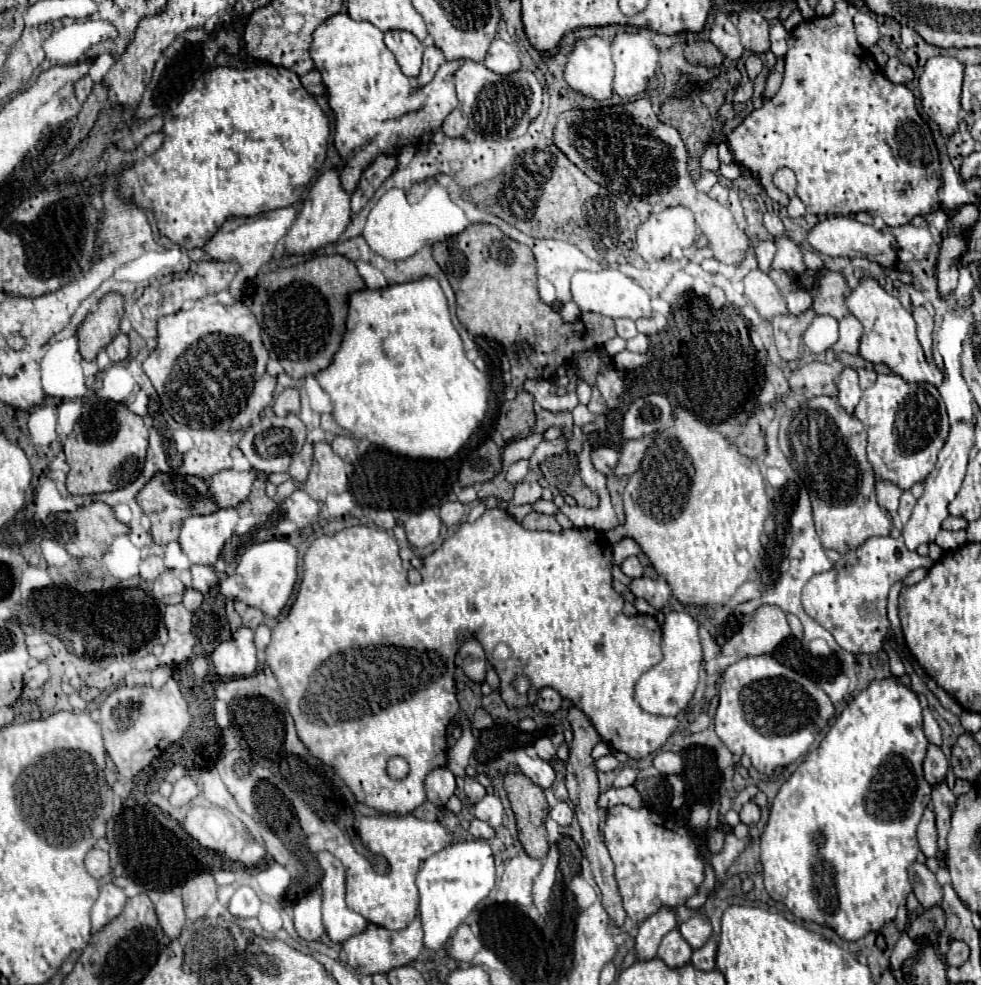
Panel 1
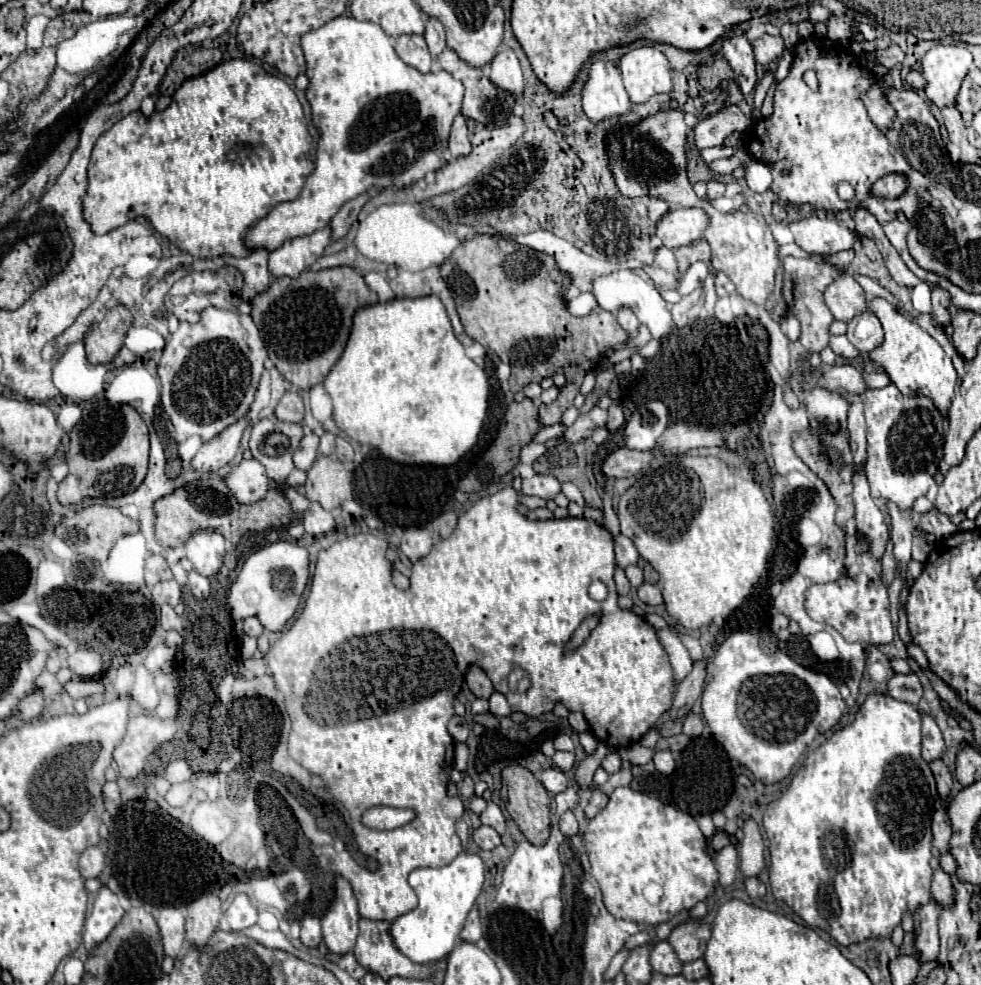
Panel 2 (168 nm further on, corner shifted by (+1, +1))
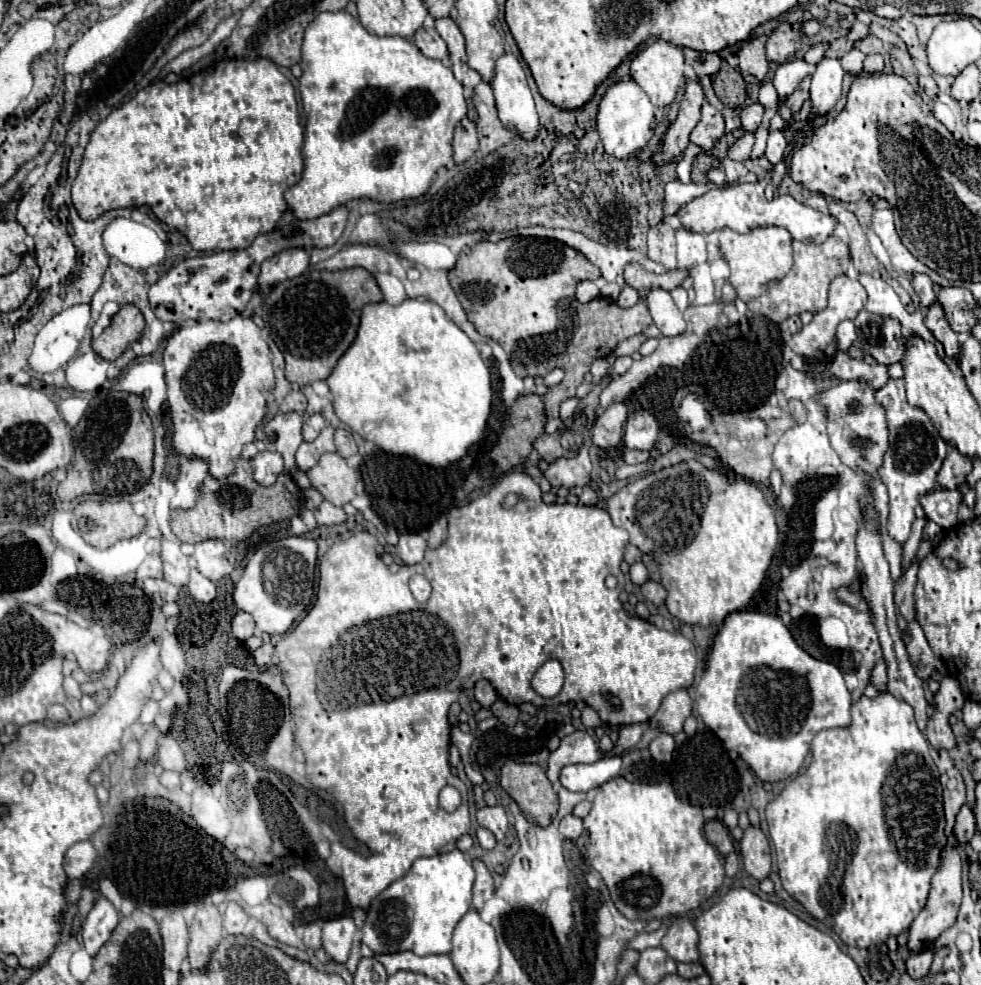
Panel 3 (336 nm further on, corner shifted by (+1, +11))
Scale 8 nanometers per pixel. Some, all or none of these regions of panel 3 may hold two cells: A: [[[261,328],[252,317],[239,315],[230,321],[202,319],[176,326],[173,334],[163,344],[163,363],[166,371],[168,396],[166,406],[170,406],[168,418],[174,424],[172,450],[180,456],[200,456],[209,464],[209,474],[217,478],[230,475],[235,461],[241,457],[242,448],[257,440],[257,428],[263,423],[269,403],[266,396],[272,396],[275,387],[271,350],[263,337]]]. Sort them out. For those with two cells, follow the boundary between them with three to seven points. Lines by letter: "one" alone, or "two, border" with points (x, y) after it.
A: one

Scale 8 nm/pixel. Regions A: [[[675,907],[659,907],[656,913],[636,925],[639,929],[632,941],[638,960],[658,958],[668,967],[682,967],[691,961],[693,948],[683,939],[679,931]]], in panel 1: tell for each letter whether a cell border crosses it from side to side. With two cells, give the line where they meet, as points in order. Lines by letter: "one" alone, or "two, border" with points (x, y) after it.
A: two, border (677, 928), (669, 930), (660, 940), (656, 950), (658, 957)

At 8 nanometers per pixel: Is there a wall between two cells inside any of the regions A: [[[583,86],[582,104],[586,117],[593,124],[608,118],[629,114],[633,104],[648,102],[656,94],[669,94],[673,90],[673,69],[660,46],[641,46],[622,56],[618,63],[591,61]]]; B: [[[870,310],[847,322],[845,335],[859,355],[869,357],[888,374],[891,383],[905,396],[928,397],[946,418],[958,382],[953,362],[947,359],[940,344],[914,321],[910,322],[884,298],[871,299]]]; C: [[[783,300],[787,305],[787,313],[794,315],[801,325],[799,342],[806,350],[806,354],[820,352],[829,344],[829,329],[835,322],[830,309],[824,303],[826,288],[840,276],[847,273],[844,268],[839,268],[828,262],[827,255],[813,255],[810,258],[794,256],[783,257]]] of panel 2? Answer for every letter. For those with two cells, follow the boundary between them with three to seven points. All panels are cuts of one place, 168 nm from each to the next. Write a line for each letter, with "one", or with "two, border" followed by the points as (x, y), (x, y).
A: two, border (616, 64), (625, 90), (633, 103)
B: two, border (869, 310), (877, 317), (884, 336), (882, 341), (867, 356)
C: one

